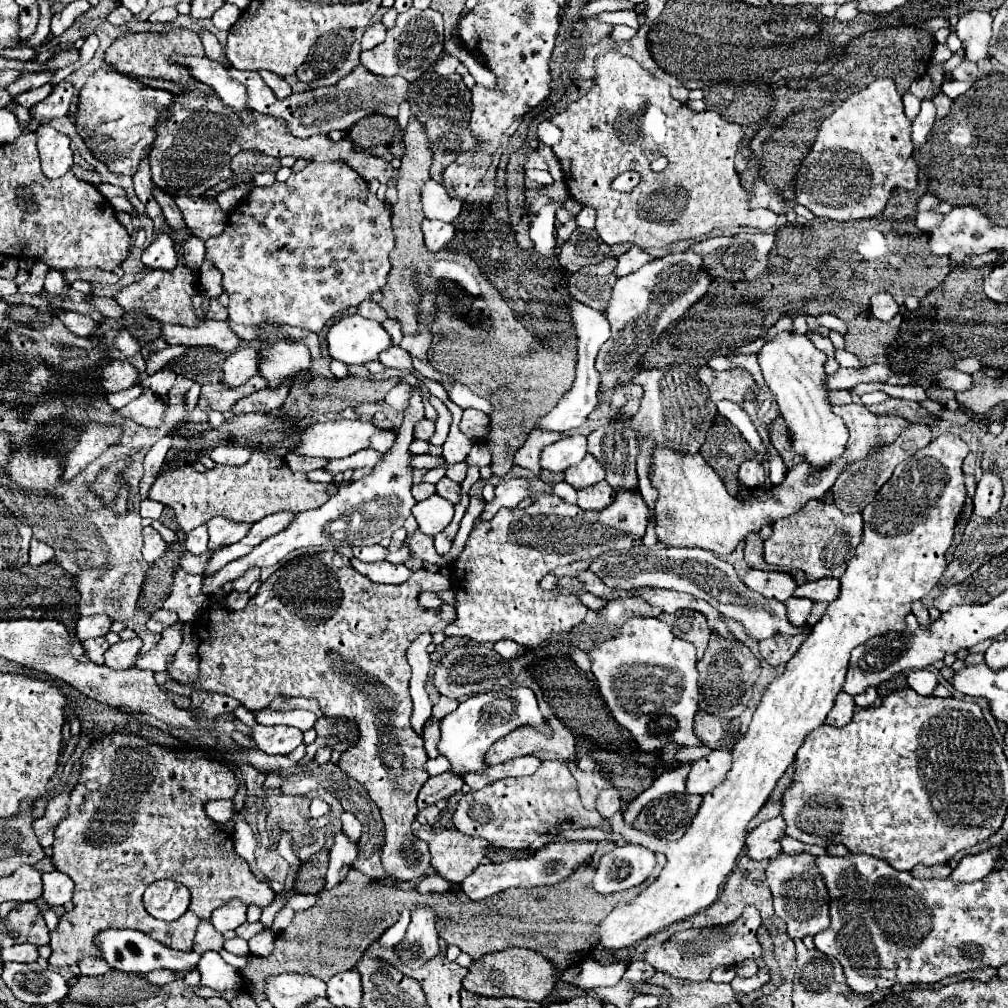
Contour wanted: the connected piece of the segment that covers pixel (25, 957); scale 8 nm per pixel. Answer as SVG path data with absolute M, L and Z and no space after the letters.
M23 943L23 945L11 945L1 949L1 959L3 961L21 961L21 963L33 963L37 961L37 945Z

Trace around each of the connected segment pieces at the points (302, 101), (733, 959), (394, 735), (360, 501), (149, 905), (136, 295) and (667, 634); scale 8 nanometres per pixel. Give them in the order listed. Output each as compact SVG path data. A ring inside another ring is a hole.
M357 65L353 73L343 77L335 87L317 87L311 91L293 93L291 97L279 101L275 93L265 85L259 73L229 69L229 75L241 81L249 89L249 107L253 111L283 119L287 123L287 131L293 137L311 137L317 133L325 135L335 129L345 131L351 125L355 125L359 119L373 115L373 113L397 117L397 107L405 99L405 93L409 89L409 81L403 77L373 77L371 73L365 73L361 65Z
M747 905L741 917L729 925L705 927L705 929L687 929L675 933L671 939L651 945L645 951L645 961L657 971L671 977L689 979L689 981L707 981L711 971L721 965L737 965L745 959L753 959L759 968L769 972L763 964L762 947L757 941L757 929L761 925L761 915L753 905Z
M321 551L315 555L303 555L281 565L265 583L245 609L207 609L193 629L199 637L199 679L193 685L167 681L167 689L189 697L197 689L225 693L235 697L245 709L265 709L275 697L309 697L317 699L325 715L349 717L359 725L361 739L355 747L347 749L341 759L341 771L359 781L369 797L381 811L385 823L385 845L381 849L381 861L387 873L395 881L411 881L423 877L429 867L429 849L423 841L411 841L411 823L417 815L417 793L429 779L423 769L427 757L421 737L411 729L411 695L409 677L411 667L407 663L407 647L439 621L451 623L455 619L455 607L441 605L439 609L423 609L418 597L421 591L449 589L451 579L441 573L429 573L425 569L415 571L401 587L389 587L369 581L357 573L347 557L333 551Z
M415 387L409 409L405 411L403 425L397 431L395 445L389 453L383 455L383 461L375 467L375 471L371 475L367 475L361 481L355 481L347 487L341 487L339 493L335 497L331 497L323 507L297 513L297 517L293 519L293 525L289 525L289 529L265 539L257 547L253 547L251 553L221 567L217 573L203 577L201 593L209 597L217 589L221 589L225 583L243 577L253 567L271 567L271 565L279 563L293 549L311 547L311 545L333 545L333 547L361 545L363 547L363 545L375 545L381 539L391 537L399 527L403 527L407 515L411 513L411 507L417 503L411 495L413 481L411 481L409 461L413 455L409 453L409 445L413 441L413 425L419 419L423 419L423 403L421 403L421 393Z
M155 881L147 887L143 905L155 919L175 921L189 907L189 891L175 881Z
M177 253L175 269L171 269L171 271L163 271L163 269L147 271L139 283L133 283L133 285L121 289L115 301L121 305L121 309L125 313L139 311L139 313L147 315L149 319L155 319L155 321L159 321L163 325L169 323L169 325L199 327L203 323L203 319L199 319L193 313L193 303L191 303L191 297L193 297L195 291L199 291L199 273L195 269L187 267L183 263L181 255Z
M635 617L629 619L619 633L599 641L591 651L593 659L593 675L597 677L599 691L607 703L607 711L615 717L619 725L623 725L641 749L657 751L661 745L677 743L699 747L701 741L693 733L693 717L697 713L697 657L693 645L683 641L667 629L667 625L659 619ZM669 715L677 721L675 731L669 735L661 735L661 731L649 729L653 721Z

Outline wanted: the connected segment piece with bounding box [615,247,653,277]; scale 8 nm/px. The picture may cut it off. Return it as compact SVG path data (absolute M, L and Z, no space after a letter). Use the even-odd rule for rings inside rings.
M633 247L633 249L629 249L625 255L619 257L619 265L617 265L617 269L615 269L615 275L617 275L617 277L629 275L629 273L637 271L639 267L643 267L643 265L647 265L647 263L651 263L651 261L653 261L653 257L651 257L649 253L645 253L645 251L639 249L639 247Z

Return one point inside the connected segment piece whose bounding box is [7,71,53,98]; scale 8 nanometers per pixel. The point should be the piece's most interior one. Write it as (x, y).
(26, 81)

